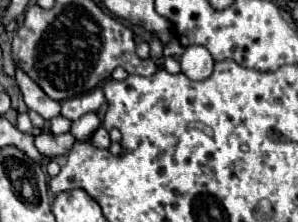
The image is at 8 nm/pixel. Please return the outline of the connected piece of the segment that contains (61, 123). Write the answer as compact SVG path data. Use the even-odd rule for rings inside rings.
M59 115L57 119L51 119L51 123L49 123L49 129L51 129L51 133L55 133L55 135L67 133L67 131L71 129L71 121L69 121L69 119L65 119L63 115Z

